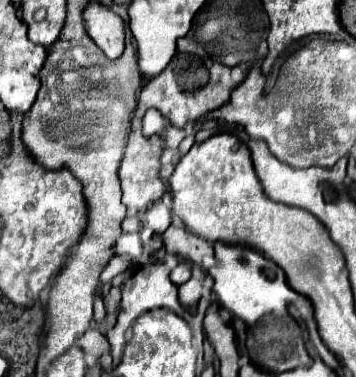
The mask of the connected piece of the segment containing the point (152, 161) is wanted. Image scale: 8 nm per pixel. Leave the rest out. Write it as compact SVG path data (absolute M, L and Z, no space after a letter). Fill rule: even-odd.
M133 117L133 129L128 138L125 157L119 167L119 181L123 189L123 203L131 211L141 211L151 207L151 203L159 201L165 193L165 185L161 183L159 177L159 157L163 151L163 141L161 139L145 139L141 133L141 119ZM135 135L135 137L133 137Z

